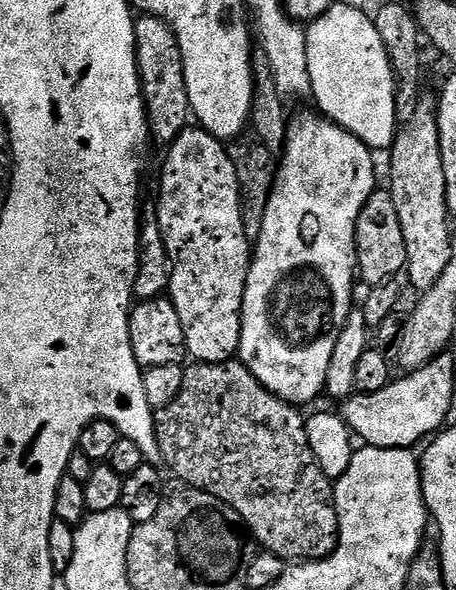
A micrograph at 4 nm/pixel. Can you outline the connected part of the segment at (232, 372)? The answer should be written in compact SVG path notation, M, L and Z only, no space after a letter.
M237 358L229 359L226 363L195 362L190 366L194 367L185 368L184 385L180 385L180 393L176 393L176 399L154 412L154 432L160 445L162 463L170 466L171 473L175 475L173 478L196 489L204 489L212 493L212 497L224 501L224 505L236 509L236 513L250 528L251 536L261 550L276 553L276 557L287 561L313 561L331 555L338 543L338 510L334 504L334 483L324 473L324 469L320 469L312 453L312 445L308 445L306 419L298 412L301 410L295 404L286 403L268 389L264 389L264 385L260 385L260 381L256 381L256 377L252 377L252 373Z

